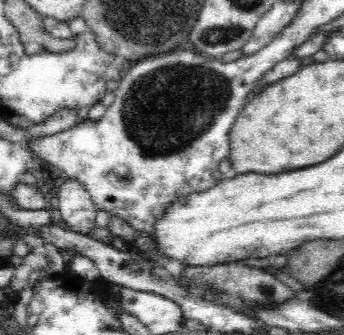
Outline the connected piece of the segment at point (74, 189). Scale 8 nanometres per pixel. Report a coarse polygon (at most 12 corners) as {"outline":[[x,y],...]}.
{"outline":[[80,183],[58,192],[56,222],[88,236],[97,208]]}

